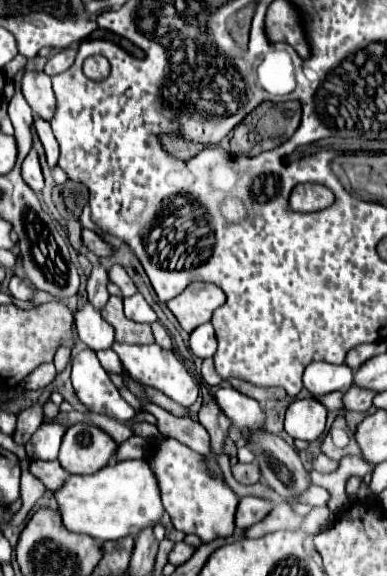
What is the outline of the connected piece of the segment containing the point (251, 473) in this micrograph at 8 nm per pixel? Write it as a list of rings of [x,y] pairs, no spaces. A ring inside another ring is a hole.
[[[236,463],[232,465],[232,475],[242,485],[254,485],[260,481],[260,469],[256,463]]]

